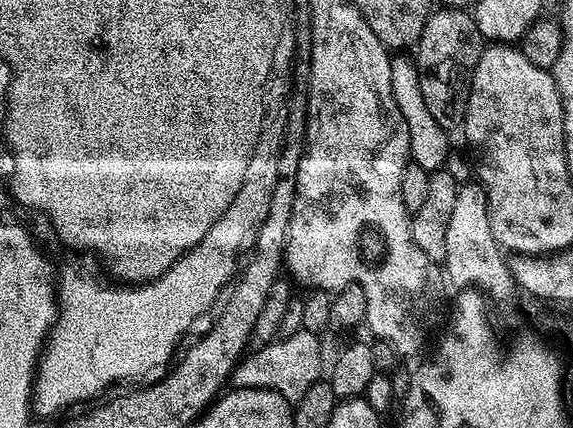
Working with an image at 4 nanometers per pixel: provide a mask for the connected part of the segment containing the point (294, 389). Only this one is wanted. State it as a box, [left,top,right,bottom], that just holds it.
[228,328,321,403]

